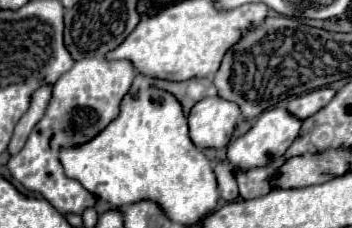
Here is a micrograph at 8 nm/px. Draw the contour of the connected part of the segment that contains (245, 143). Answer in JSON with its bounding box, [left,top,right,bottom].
[228,107,302,169]

